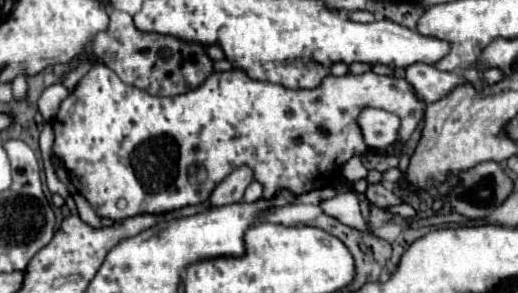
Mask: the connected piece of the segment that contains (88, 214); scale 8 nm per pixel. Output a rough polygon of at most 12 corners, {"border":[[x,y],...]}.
{"border":[[75,193],[79,217],[101,227],[101,217],[91,209],[83,195]]}

